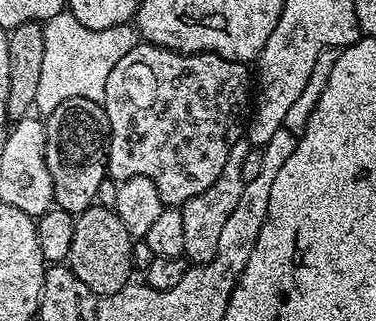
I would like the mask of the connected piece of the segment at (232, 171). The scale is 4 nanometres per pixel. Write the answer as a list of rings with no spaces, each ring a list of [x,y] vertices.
[[[243,137],[232,145],[232,153],[228,153],[228,161],[224,161],[224,169],[220,169],[220,177],[204,193],[196,193],[188,202],[181,204],[184,223],[183,256],[191,264],[207,263],[217,257],[216,249],[220,246],[220,233],[224,229],[228,216],[240,201],[240,193],[244,193],[244,157],[251,151],[249,139]]]

